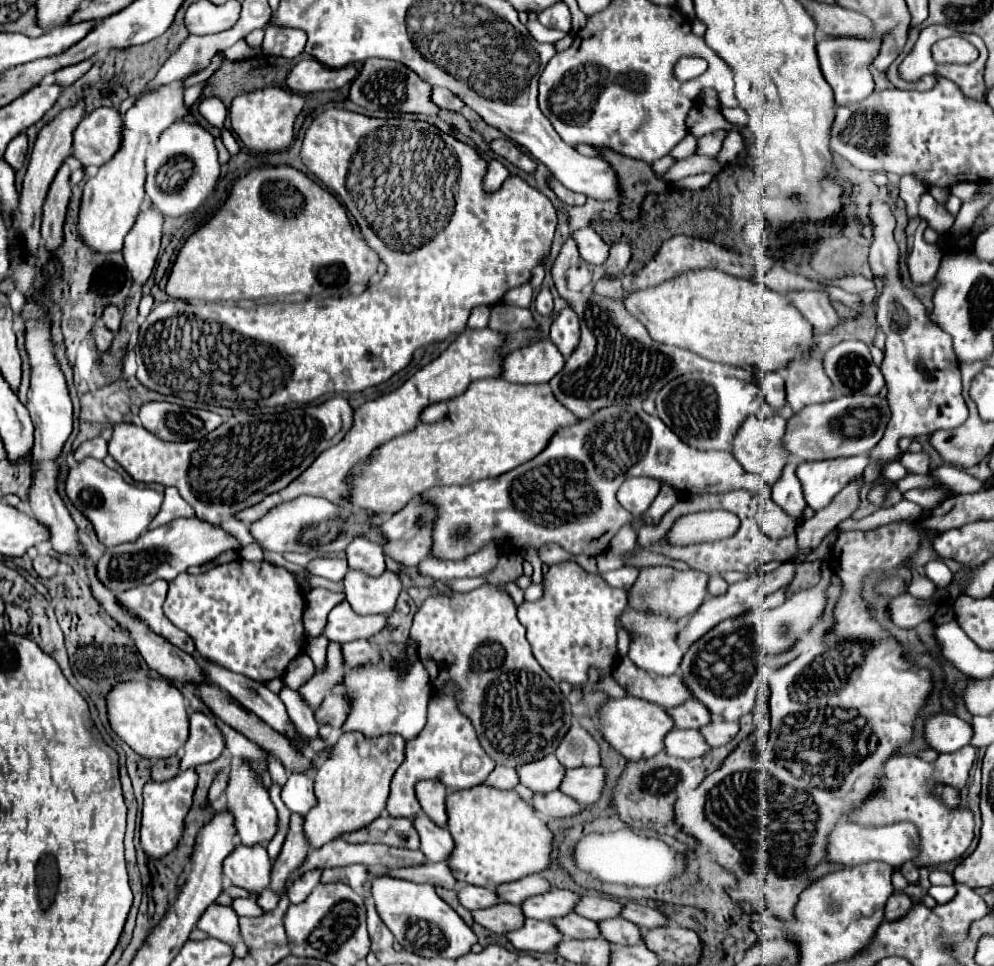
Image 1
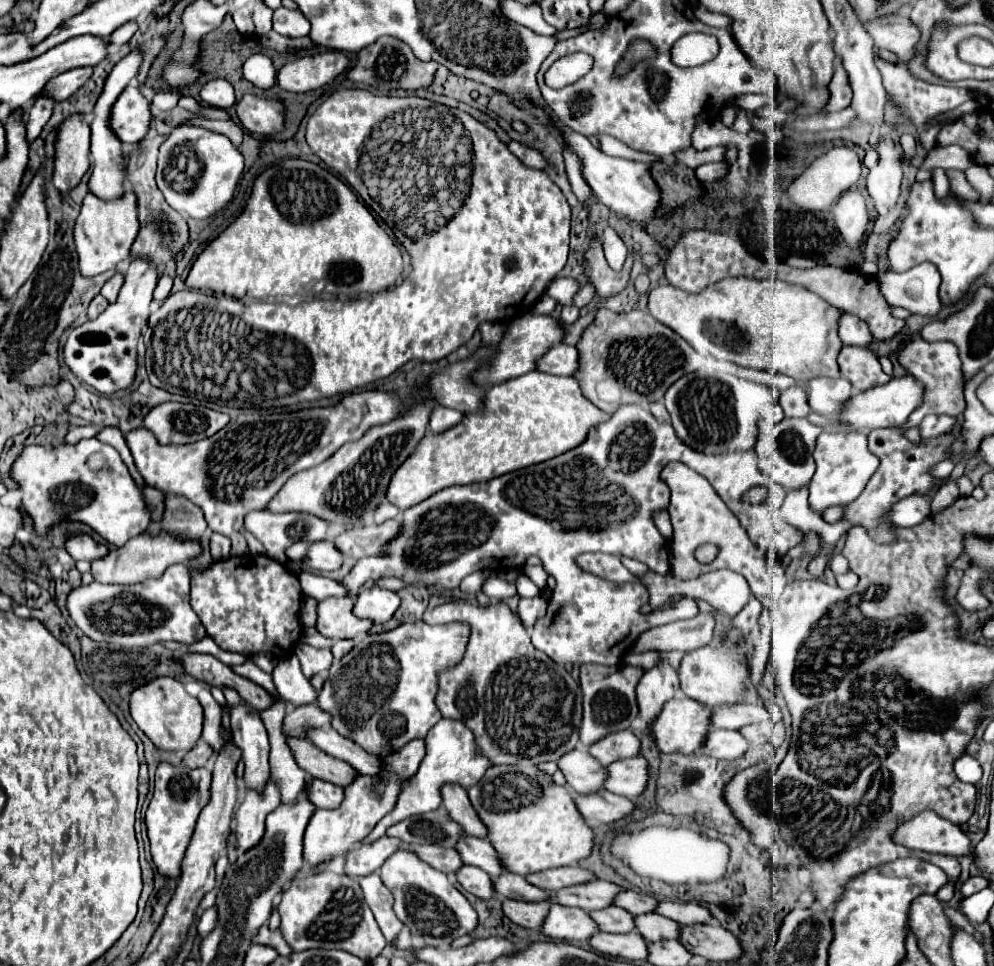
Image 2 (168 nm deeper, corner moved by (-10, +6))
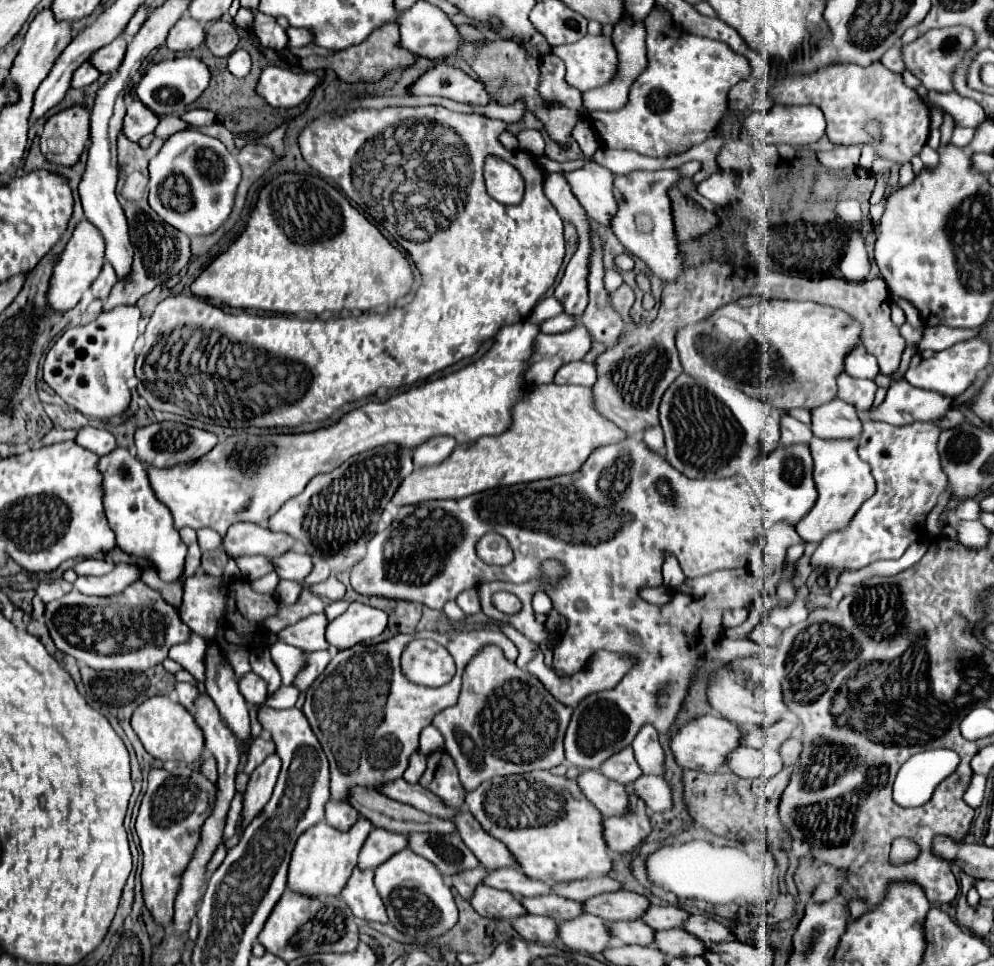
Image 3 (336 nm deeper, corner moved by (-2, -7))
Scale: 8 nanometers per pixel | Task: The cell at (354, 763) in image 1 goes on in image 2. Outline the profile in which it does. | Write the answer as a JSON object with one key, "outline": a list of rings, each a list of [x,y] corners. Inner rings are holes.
{"outline":[[[413,739],[409,745],[381,757],[385,761],[385,769],[381,769],[381,777],[357,777],[353,785],[347,785],[343,789],[345,797],[337,809],[317,809],[305,829],[305,841],[303,841],[303,857],[309,865],[319,865],[323,861],[343,857],[347,851],[357,847],[371,831],[373,827],[393,809],[397,803],[397,797],[403,789],[401,777],[409,779],[417,773],[419,763],[425,755],[425,745],[423,739]]]}

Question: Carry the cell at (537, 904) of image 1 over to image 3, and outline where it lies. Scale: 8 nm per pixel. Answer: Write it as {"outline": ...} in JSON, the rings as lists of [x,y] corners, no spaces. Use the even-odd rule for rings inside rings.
{"outline":[[[619,890],[593,896],[583,906],[589,914],[605,918],[607,922],[617,922],[619,918],[641,918],[645,910],[651,906],[651,902],[641,894]]]}

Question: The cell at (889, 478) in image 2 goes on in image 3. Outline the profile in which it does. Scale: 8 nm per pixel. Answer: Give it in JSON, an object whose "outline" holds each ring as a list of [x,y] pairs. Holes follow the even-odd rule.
{"outline":[[[869,420],[863,422],[859,454],[871,466],[877,490],[845,530],[829,534],[817,546],[809,560],[815,570],[845,572],[865,568],[877,560],[897,560],[913,542],[921,540],[925,534],[925,518],[937,506],[947,484],[947,476],[941,472],[937,454],[939,432],[941,428],[935,422],[913,422],[909,426],[889,426],[887,422]]]}

